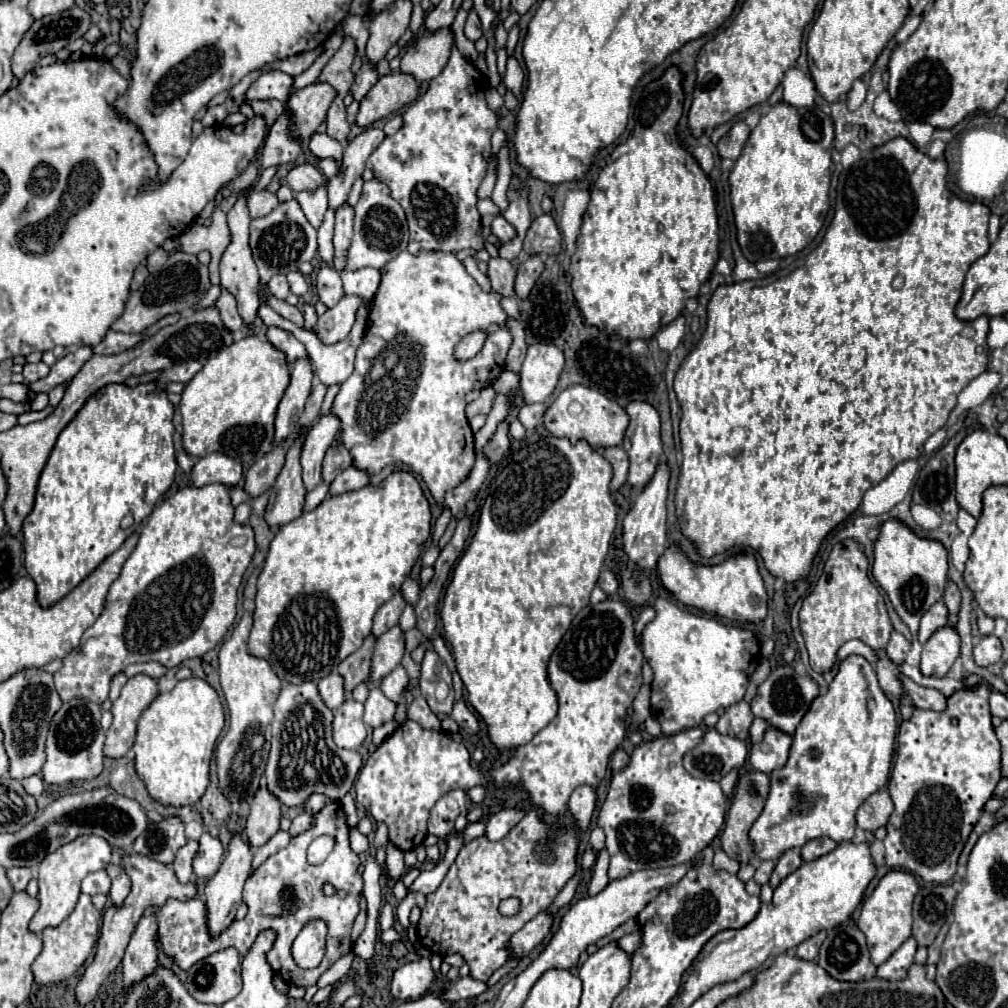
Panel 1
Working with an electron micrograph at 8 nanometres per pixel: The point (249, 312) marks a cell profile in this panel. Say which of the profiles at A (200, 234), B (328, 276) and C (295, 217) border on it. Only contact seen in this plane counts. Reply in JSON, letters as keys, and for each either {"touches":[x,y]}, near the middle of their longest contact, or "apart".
{"A":{"touches":[226,248]},"B":"apart","C":{"touches":[251,252]}}

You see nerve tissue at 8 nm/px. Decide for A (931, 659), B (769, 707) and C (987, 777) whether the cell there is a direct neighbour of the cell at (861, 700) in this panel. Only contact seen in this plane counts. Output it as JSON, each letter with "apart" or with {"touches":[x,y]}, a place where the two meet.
{"A":"apart","B":{"touches":[805,713]},"C":{"touches":[893,757]}}

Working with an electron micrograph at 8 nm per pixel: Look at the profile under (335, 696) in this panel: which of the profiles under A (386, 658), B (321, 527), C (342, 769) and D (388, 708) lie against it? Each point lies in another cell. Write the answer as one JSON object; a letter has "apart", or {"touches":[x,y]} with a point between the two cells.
{"A":"apart","B":{"touches":[326,674]},"C":{"touches":[322,698]},"D":"apart"}

